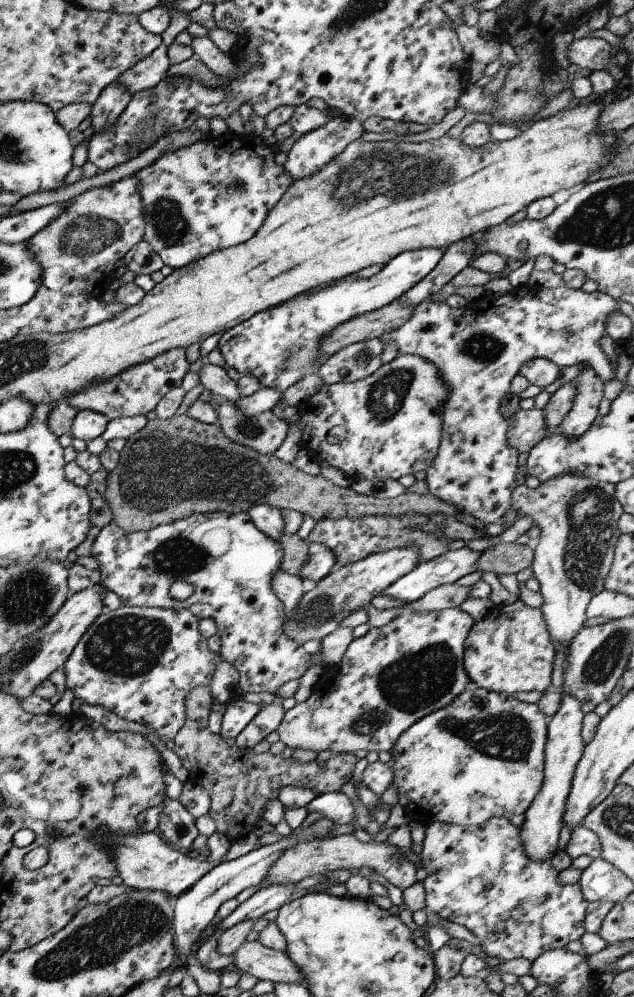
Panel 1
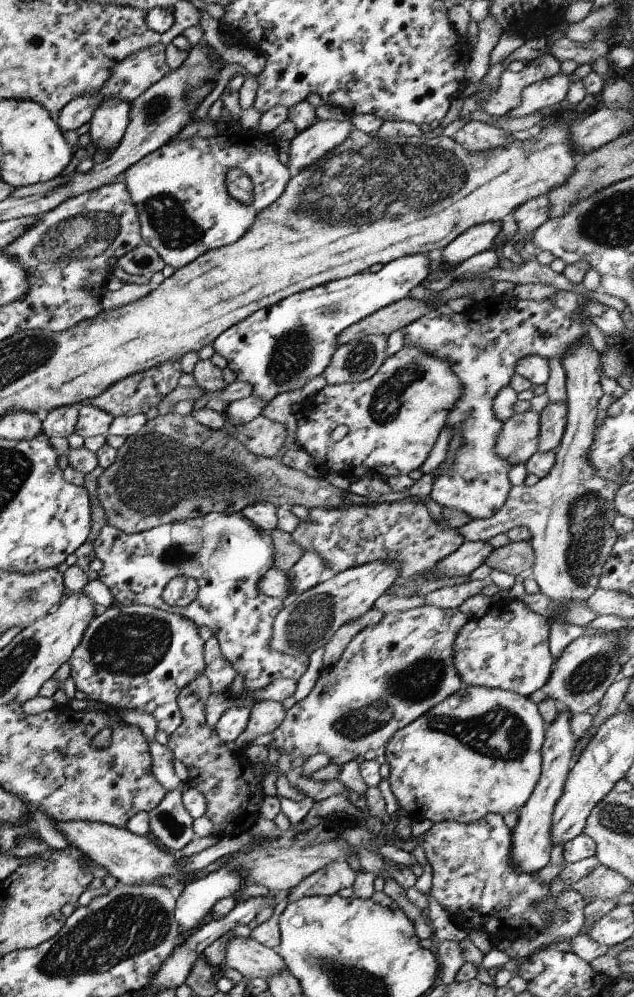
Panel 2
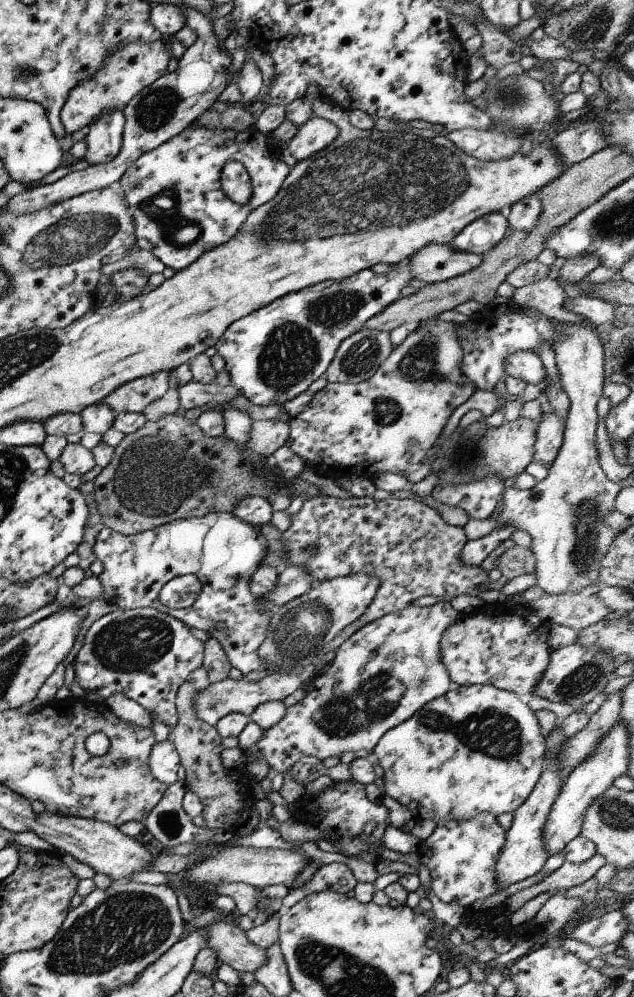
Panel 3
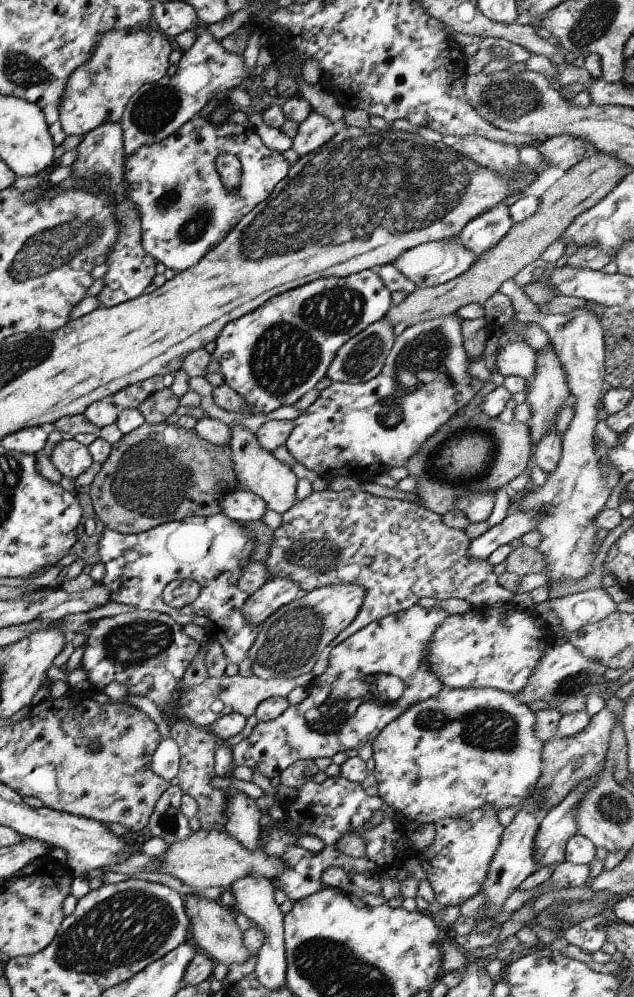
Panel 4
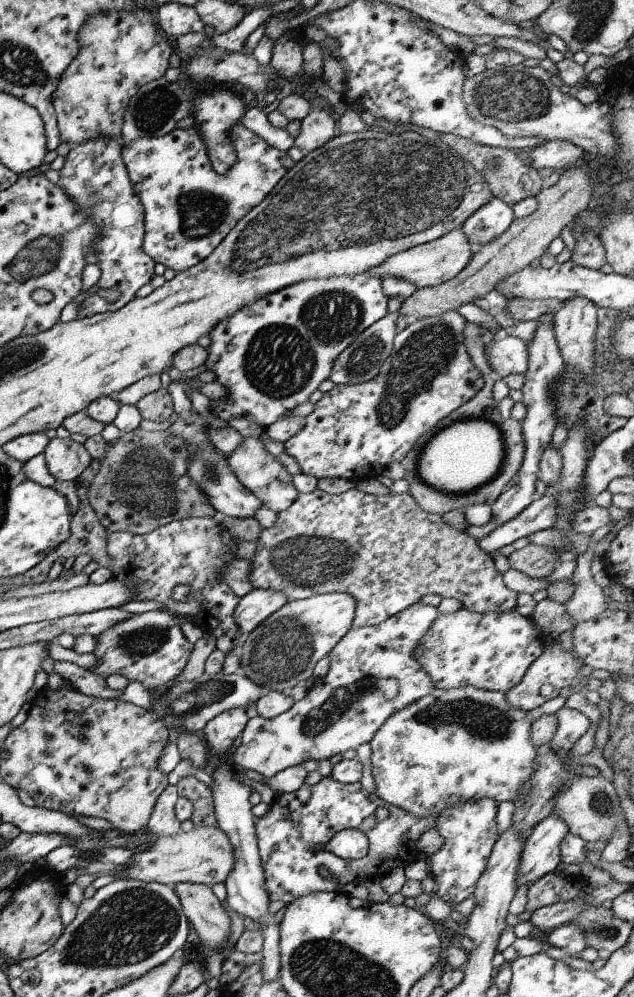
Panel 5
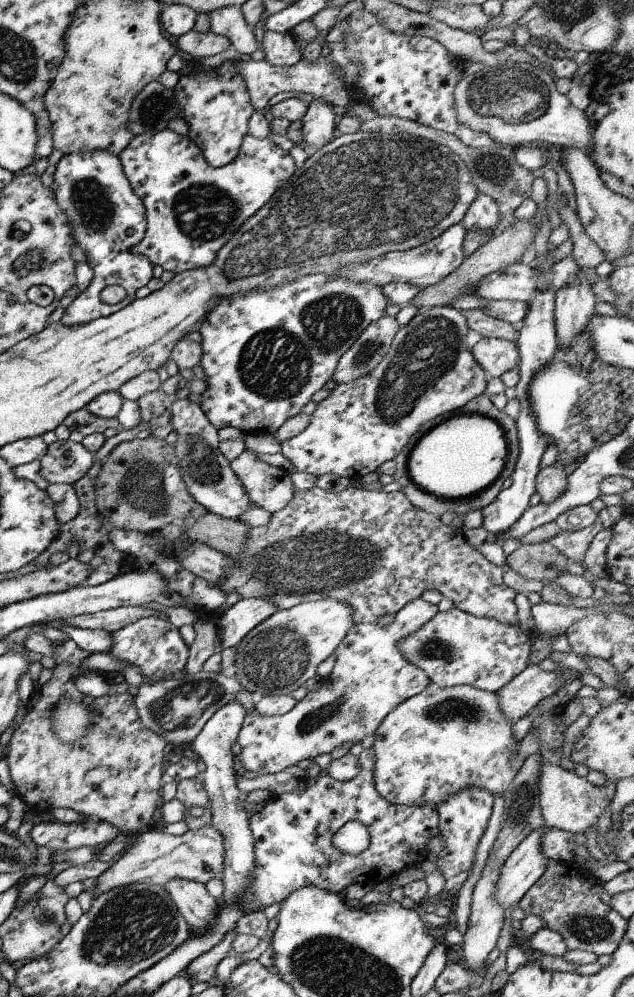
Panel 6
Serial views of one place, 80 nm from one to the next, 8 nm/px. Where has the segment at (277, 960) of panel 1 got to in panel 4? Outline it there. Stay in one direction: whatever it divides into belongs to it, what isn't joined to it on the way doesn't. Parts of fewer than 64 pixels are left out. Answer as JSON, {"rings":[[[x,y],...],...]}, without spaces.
{"rings":[[[197,894],[183,895],[184,911],[187,915],[189,926],[189,938],[195,944],[197,950],[203,951],[215,964],[228,965],[232,962],[243,962],[251,956],[243,946],[242,932],[237,928],[235,919],[229,910],[222,906],[218,900],[200,898]]]}

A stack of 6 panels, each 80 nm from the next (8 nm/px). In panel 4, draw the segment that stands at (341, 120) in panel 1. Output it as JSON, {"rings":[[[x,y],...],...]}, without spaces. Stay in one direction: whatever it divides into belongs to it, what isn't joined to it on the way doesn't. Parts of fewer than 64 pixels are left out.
{"rings":[[[312,110],[307,118],[298,124],[297,132],[292,138],[292,149],[299,157],[303,156],[317,150],[334,134],[332,122]]]}

